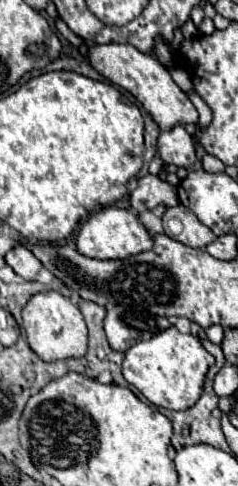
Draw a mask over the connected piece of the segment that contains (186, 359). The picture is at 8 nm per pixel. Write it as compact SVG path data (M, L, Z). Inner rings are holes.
M169 326L151 340L141 340L125 352L123 376L155 406L167 410L187 410L199 400L207 370L213 364L215 358L203 348L197 336L181 334L175 326Z

